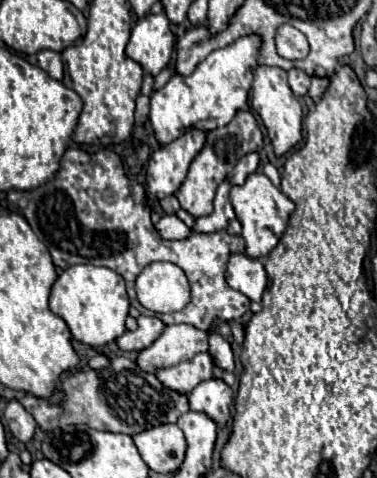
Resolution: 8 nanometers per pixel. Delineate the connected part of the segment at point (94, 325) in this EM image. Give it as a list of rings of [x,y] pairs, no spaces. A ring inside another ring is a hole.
[[[93,264],[71,266],[53,284],[49,308],[53,314],[61,316],[67,322],[75,340],[89,344],[93,348],[105,346],[125,332],[125,318],[129,314],[125,280],[117,272],[103,266]]]

